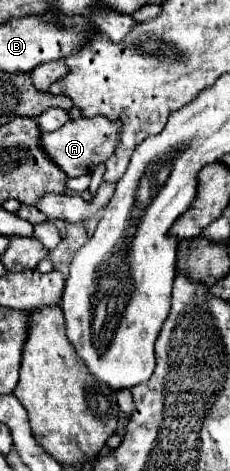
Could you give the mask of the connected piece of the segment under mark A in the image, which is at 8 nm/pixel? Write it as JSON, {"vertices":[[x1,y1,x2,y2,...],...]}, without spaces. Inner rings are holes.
{"vertices":[[107,116,77,118,77,120,69,120,65,126,61,126,55,132,43,134,41,146,49,154,49,158,53,158,61,166,61,170,67,176,75,178,83,174,91,174,99,164,103,164,115,152,119,144,119,128,123,128,123,124,119,124,119,120,107,120]]}

